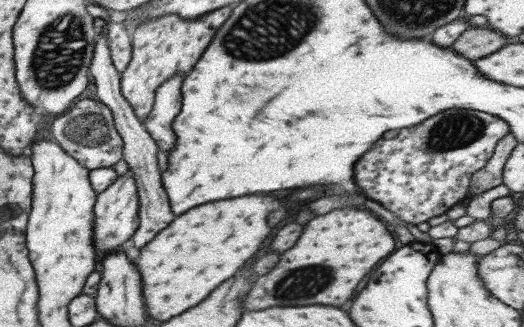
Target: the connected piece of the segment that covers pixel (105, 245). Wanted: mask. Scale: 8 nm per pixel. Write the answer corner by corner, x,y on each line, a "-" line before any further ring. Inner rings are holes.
132,171
125,172
108,189
96,195
92,212
92,246
99,254
106,255
116,250
134,234
138,226
138,194
131,175

